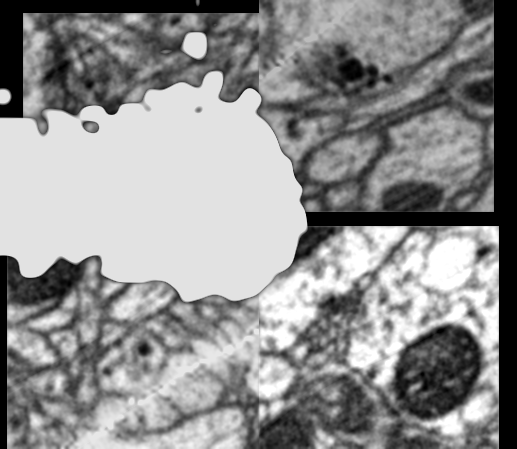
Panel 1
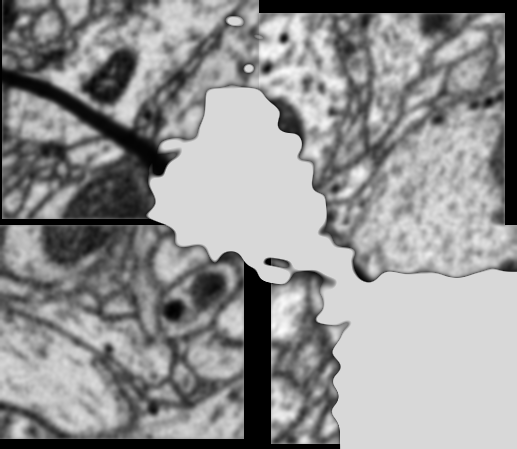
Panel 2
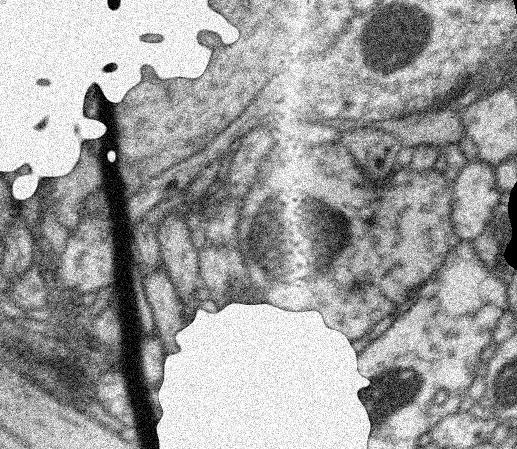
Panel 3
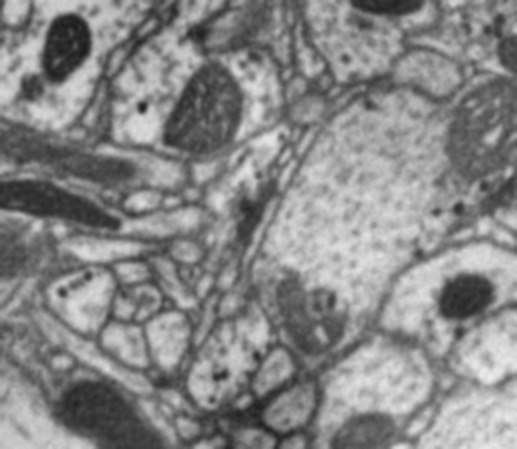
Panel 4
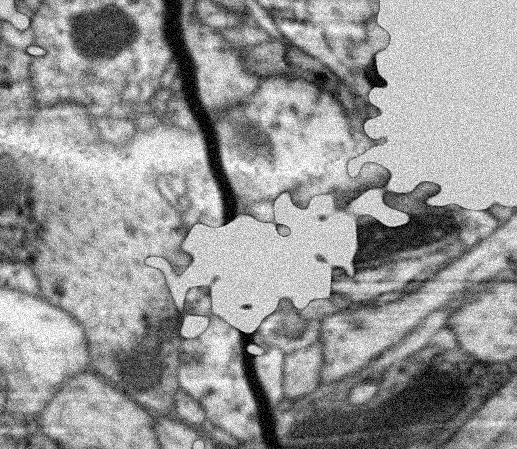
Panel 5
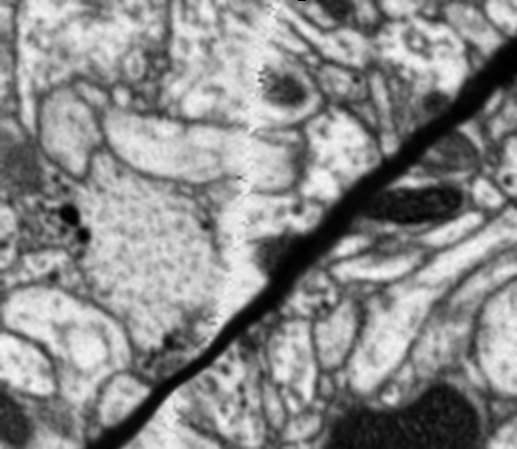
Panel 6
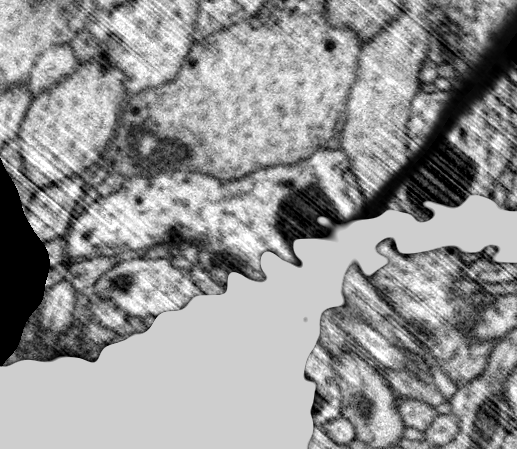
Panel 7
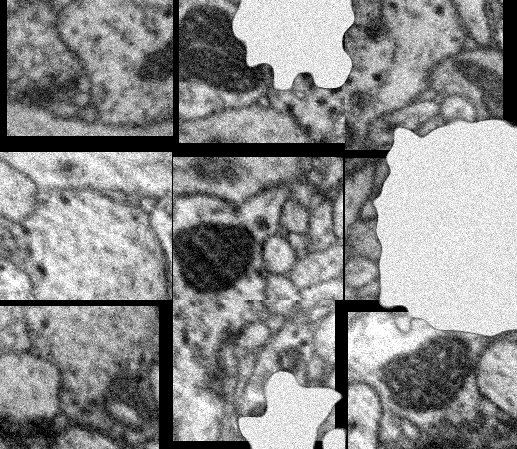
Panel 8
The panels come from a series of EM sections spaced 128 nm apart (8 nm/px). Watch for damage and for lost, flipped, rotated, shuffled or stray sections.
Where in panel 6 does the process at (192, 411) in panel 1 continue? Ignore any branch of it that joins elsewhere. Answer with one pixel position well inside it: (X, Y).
(332, 337)

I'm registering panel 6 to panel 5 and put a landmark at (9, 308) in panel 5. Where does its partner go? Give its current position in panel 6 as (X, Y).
(46, 296)

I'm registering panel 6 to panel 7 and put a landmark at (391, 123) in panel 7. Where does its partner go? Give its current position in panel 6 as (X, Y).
(185, 137)

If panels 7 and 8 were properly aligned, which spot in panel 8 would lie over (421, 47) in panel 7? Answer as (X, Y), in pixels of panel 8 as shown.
(47, 120)

